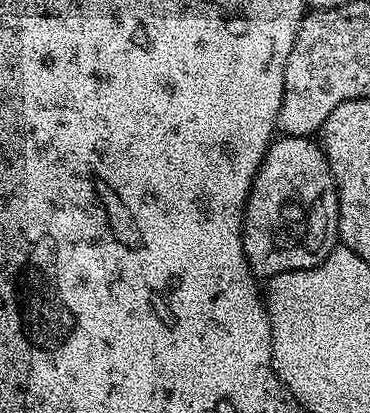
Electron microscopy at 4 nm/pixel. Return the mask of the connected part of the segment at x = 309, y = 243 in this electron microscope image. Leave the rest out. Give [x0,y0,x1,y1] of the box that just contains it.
[241,135,338,278]

